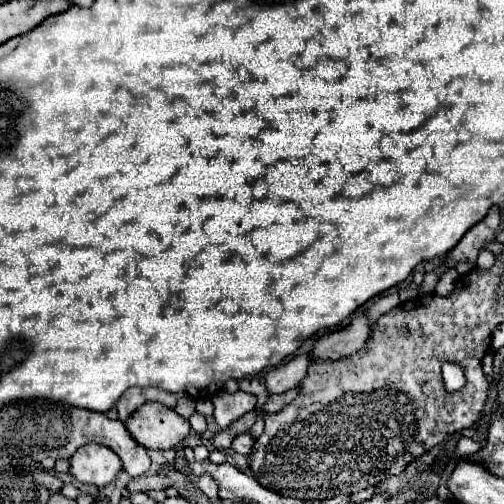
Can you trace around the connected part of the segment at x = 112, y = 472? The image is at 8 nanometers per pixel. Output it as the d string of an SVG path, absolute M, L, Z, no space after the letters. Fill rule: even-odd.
M89 443L77 449L69 463L71 463L69 473L77 481L97 487L109 485L121 471L121 459L117 459L117 455L109 451L105 445L97 443Z

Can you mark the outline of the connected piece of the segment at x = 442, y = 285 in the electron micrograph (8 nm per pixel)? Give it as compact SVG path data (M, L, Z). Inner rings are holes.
M455 269L445 271L445 273L439 277L439 281L437 281L435 293L437 293L437 295L447 297L447 295L453 291L453 287L455 287L455 279L457 279L457 271L455 271Z

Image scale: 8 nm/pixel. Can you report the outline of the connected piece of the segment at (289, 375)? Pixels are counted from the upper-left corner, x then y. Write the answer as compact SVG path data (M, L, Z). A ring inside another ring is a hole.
M299 355L299 357L293 357L289 363L283 363L275 369L271 369L265 375L267 393L273 395L273 393L283 393L283 391L295 389L301 383L301 379L305 377L307 365L309 365L309 355Z

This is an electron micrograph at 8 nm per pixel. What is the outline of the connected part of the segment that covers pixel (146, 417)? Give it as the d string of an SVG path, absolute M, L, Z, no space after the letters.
M143 403L127 421L129 435L145 449L165 451L177 447L189 433L189 421L161 403Z

